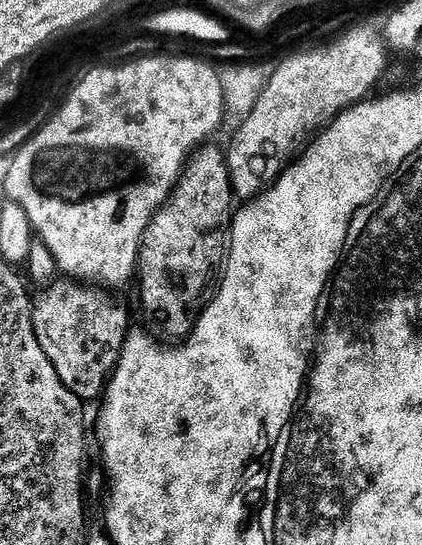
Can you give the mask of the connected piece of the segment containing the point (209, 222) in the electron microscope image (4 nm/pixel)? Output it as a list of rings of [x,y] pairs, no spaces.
[[[211,145],[198,148],[189,157],[177,187],[165,205],[151,218],[147,230],[141,236],[141,249],[137,255],[135,272],[139,280],[141,276],[141,308],[150,326],[170,336],[173,342],[188,336],[197,317],[205,311],[227,256],[227,233],[235,220],[235,195],[226,153]]]

